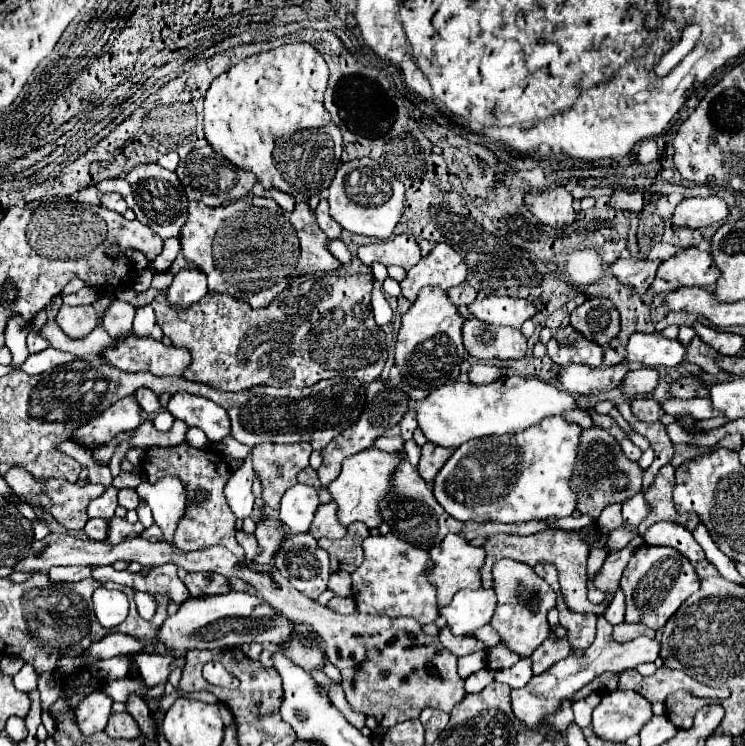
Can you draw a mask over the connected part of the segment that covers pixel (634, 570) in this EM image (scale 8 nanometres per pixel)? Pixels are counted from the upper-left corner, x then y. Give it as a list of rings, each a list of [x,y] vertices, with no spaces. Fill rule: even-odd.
[[[644,544],[632,554],[620,584],[626,594],[626,622],[642,622],[654,630],[660,630],[680,608],[680,604],[700,588],[700,578],[694,564],[676,548]]]

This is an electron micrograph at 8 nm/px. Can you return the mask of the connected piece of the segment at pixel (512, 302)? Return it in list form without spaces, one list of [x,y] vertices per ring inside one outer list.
[[[484,296],[468,306],[472,316],[488,324],[504,324],[520,328],[536,314],[536,306],[514,296]]]

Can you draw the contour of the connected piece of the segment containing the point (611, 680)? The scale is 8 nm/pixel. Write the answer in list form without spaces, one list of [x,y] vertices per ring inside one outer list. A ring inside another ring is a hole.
[[[606,672],[606,674],[600,674],[598,678],[594,678],[594,682],[586,684],[578,694],[574,694],[574,702],[586,698],[586,696],[592,694],[592,692],[606,694],[606,692],[612,692],[612,690],[616,690],[616,688],[618,688],[618,674],[610,674],[610,672]]]

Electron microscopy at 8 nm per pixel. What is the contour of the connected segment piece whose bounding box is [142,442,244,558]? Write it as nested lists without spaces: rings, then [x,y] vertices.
[[[182,442],[178,446],[168,446],[168,448],[152,448],[152,458],[150,458],[150,448],[144,452],[144,474],[150,484],[154,484],[158,478],[166,474],[178,474],[182,482],[186,484],[190,506],[186,508],[186,518],[178,524],[178,530],[174,534],[174,546],[180,550],[202,550],[208,546],[224,546],[228,548],[234,556],[244,558],[244,550],[236,542],[236,516],[232,514],[226,496],[224,496],[224,486],[230,478],[230,466],[220,456],[218,452],[212,450],[200,450],[188,446],[188,442]]]

